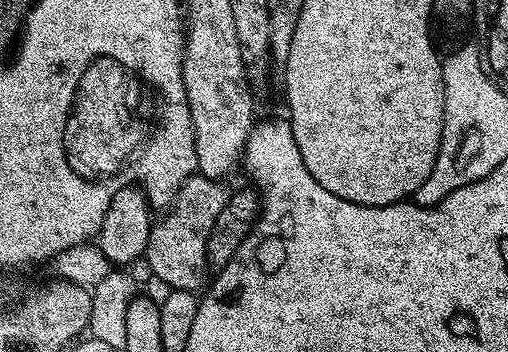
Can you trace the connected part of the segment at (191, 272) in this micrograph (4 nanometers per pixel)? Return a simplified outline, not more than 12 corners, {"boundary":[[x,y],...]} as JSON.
{"boundary":[[195,174],[151,227],[144,261],[167,284],[207,283],[221,179]]}

